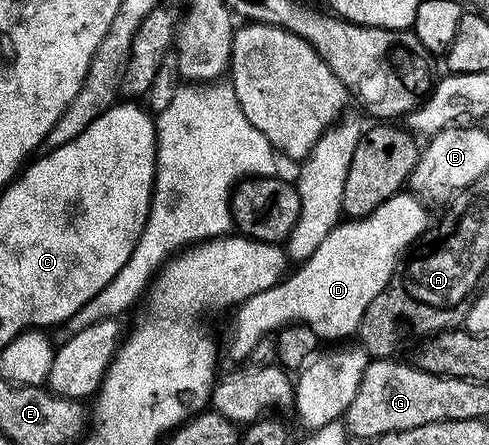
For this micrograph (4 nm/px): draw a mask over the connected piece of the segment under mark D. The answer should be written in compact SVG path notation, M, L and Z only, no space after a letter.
M401 192L394 195L390 200L386 200L382 204L378 204L378 208L374 208L374 212L370 212L366 217L361 218L359 220L344 220L341 221L339 225L336 225L334 229L326 236L326 240L319 245L318 250L314 252L312 256L308 259L301 261L296 271L289 273L287 276L280 279L276 285L271 286L270 288L266 288L262 292L258 292L254 296L250 296L247 300L240 303L239 306L235 307L234 313L231 315L232 318L232 339L228 342L228 350L233 354L236 358L244 358L248 353L251 352L252 349L255 348L256 345L259 344L260 341L263 340L264 337L269 334L269 336L275 335L277 332L284 329L286 326L290 326L293 324L299 324L301 326L308 326L315 333L317 338L321 340L327 340L327 338L346 338L342 340L348 340L348 338L357 333L360 329L360 321L362 320L362 316L366 312L366 308L370 308L370 300L374 300L374 296L378 296L378 292L382 292L384 288L386 288L389 281L394 278L394 275L397 273L396 265L400 262L400 257L404 254L404 249L407 248L408 245L411 244L412 241L415 240L416 237L419 236L420 233L423 232L424 229L428 226L428 214L429 212L426 209L426 206L420 199L416 196L416 194L411 192Z

